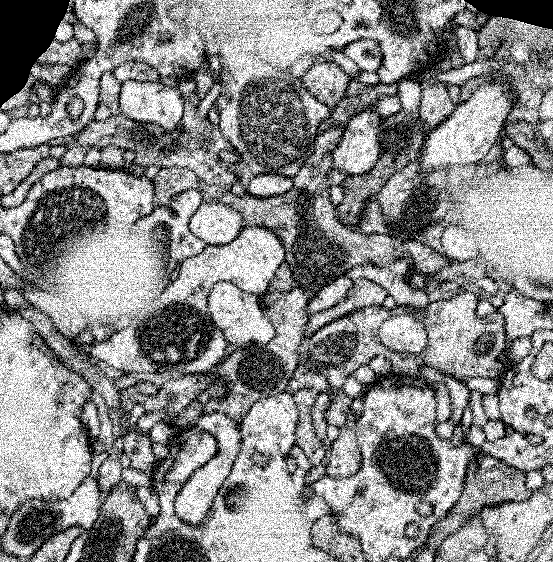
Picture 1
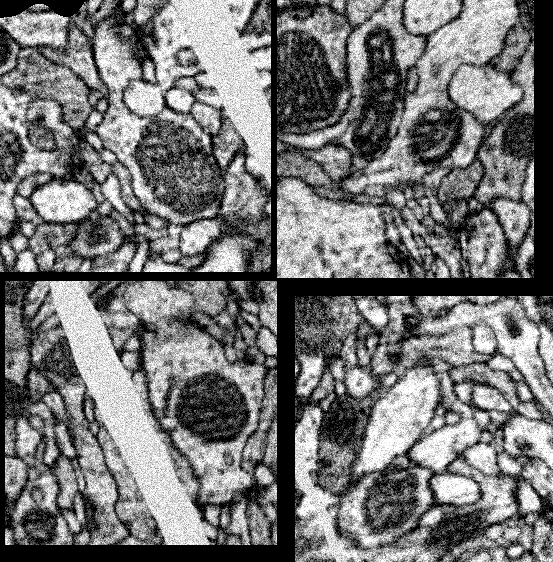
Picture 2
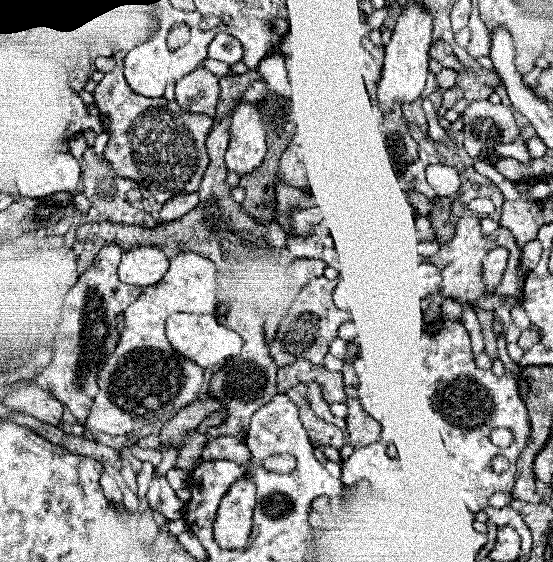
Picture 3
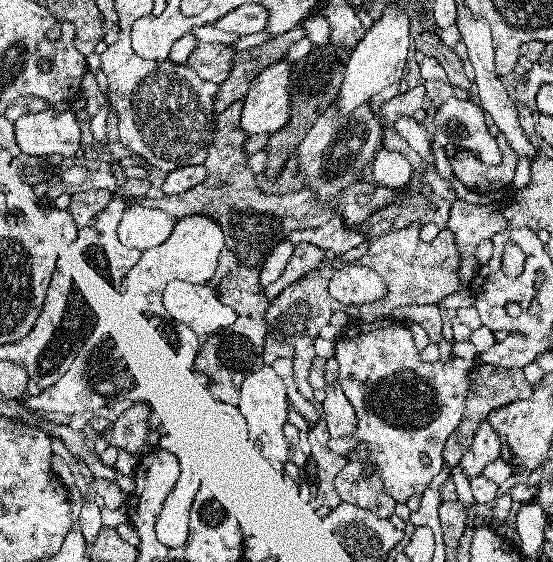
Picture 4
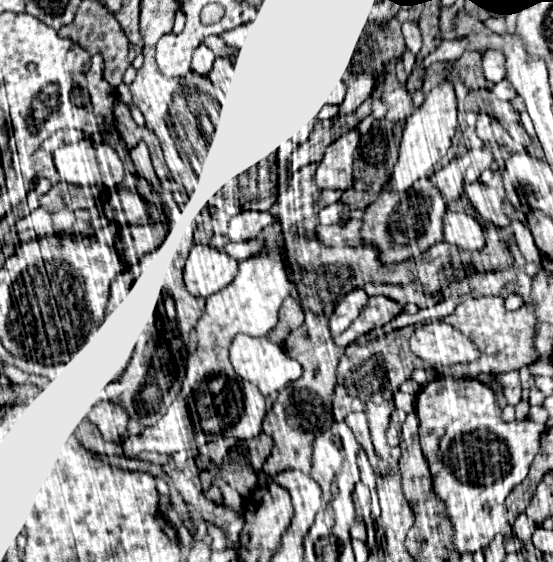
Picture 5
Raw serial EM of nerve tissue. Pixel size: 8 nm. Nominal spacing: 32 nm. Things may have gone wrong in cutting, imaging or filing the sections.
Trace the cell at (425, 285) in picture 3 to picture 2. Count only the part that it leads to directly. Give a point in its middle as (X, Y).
(213, 407)

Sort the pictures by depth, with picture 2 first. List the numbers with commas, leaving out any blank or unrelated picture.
2, 5, 4, 1, 3

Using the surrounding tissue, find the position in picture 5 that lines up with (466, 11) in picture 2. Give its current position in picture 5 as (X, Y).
(240, 277)

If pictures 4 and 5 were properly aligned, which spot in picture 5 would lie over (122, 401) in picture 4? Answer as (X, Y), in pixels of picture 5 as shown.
(225, 440)

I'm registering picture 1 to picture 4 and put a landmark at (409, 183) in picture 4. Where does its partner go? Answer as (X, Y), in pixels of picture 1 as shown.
(473, 258)

